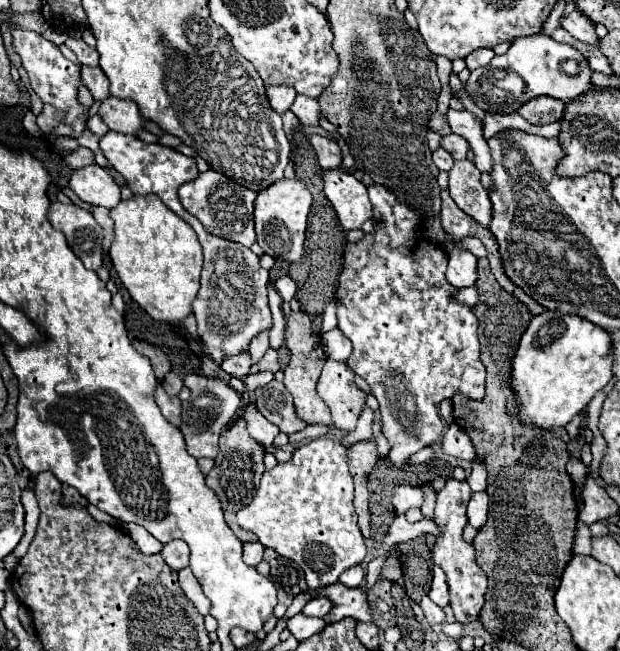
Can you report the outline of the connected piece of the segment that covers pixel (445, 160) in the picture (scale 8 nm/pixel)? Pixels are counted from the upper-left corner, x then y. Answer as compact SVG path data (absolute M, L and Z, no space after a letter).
M438 147L438 149L432 153L432 159L434 159L436 167L438 167L438 169L444 169L444 171L450 171L450 167L452 167L452 163L454 163L452 155L450 155L446 149L442 149L442 147Z

